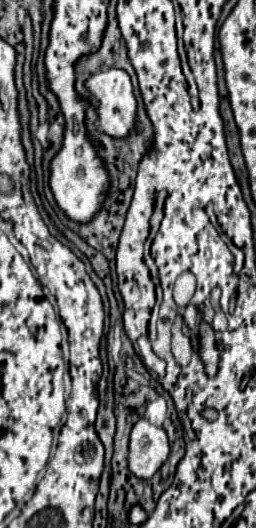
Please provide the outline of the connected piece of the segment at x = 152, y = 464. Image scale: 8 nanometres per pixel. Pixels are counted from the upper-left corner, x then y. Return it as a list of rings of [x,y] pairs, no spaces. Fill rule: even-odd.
[[[140,419],[130,433],[130,471],[140,479],[150,479],[168,459],[168,453],[170,445],[166,431],[146,419]]]

